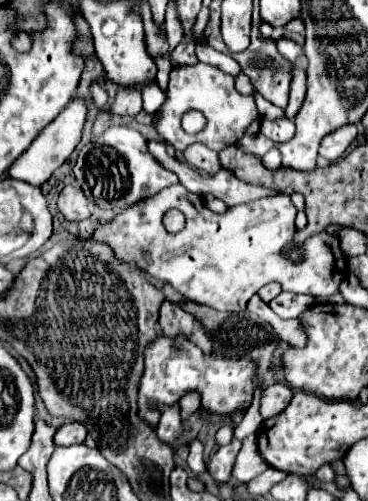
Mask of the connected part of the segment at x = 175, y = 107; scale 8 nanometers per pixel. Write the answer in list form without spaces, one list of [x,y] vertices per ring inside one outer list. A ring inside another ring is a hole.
[[[206,63],[184,65],[184,67],[176,67],[170,71],[168,103],[162,105],[158,133],[162,139],[172,143],[174,149],[184,151],[194,141],[200,141],[214,151],[222,151],[226,145],[236,143],[236,139],[242,135],[256,135],[260,131],[260,123],[262,123],[262,119],[256,109],[254,97],[238,93],[234,87],[232,75],[220,71],[218,67],[206,65]],[[188,111],[200,111],[206,117],[206,127],[196,135],[188,135],[182,129],[182,117]]]

